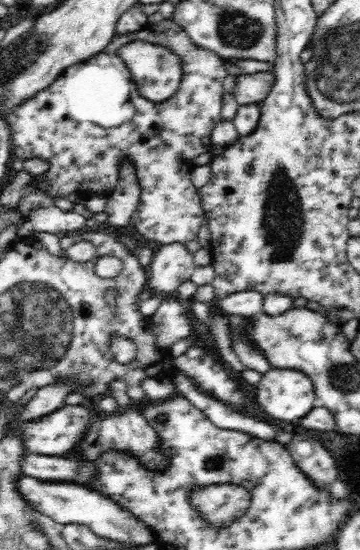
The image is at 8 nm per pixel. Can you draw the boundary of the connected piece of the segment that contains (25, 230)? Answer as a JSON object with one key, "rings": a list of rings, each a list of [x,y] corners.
{"rings":[[[55,205],[32,209],[30,219],[16,230],[16,236],[27,240],[33,239],[33,233],[65,233],[72,235],[76,232],[89,230],[86,218],[70,211],[64,212]]]}

